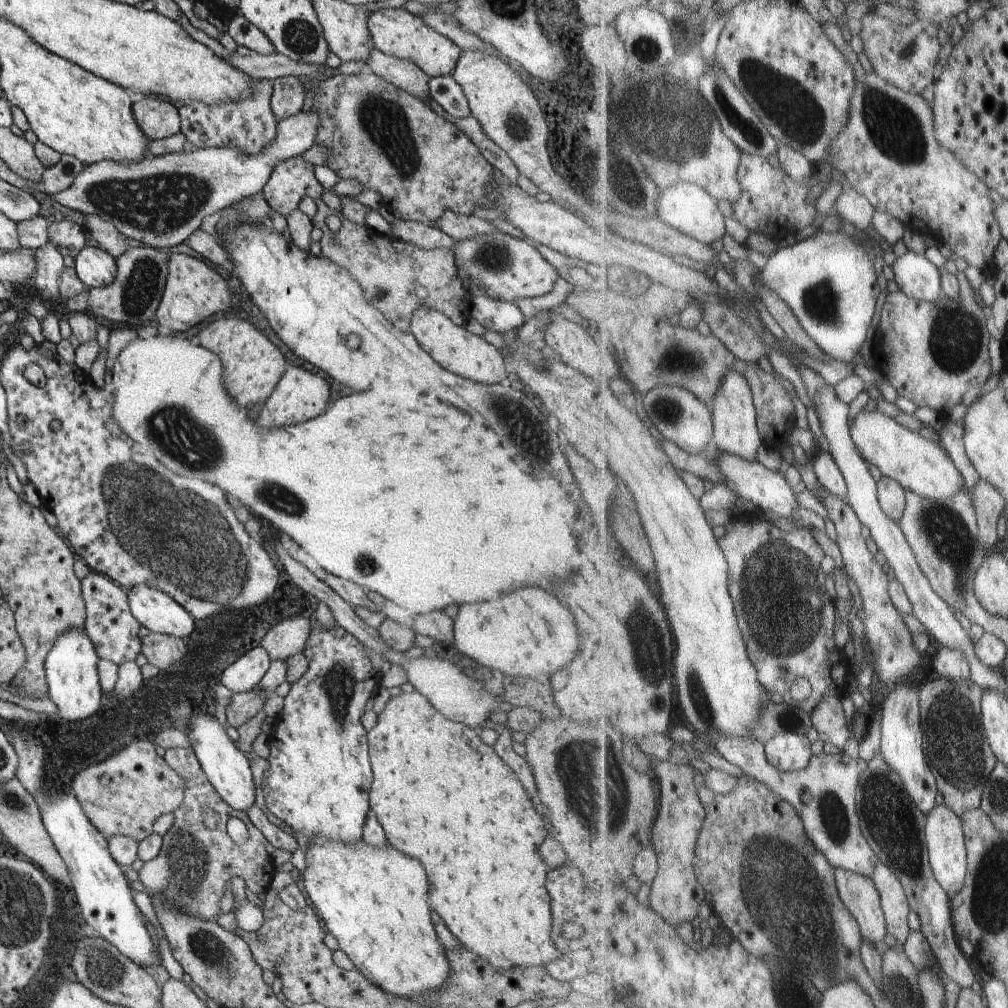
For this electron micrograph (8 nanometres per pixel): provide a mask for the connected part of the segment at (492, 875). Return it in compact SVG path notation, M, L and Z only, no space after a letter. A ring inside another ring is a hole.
M402 692L398 696L392 696L385 706L384 711L378 715L376 726L367 733L367 740L370 740L370 760L372 760L373 773L370 808L374 810L380 826L384 828L388 842L398 852L416 858L422 864L422 868L426 870L428 884L430 884L430 896L432 896L432 900L440 898L440 902L436 902L436 904L429 902L431 907L444 920L444 924L460 944L464 944L468 950L476 952L482 960L490 962L494 968L500 968L500 970L508 970L514 967L538 968L538 966L545 966L552 960L558 960L563 954L556 949L550 938L552 914L550 914L550 896L544 888L544 884L546 884L546 864L536 854L538 846L546 838L546 828L544 828L542 816L534 810L530 797L526 796L526 792L524 792L526 788L522 786L522 782L510 770L510 766L498 756L494 747L488 746L482 741L480 731L465 724L448 720L419 692Z

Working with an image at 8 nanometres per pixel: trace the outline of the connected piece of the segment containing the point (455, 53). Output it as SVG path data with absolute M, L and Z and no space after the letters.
M386 8L373 12L368 16L368 30L372 36L372 44L380 52L398 60L412 62L429 77L450 75L460 58L461 50L455 42L446 38L444 34L438 34L436 30L426 26L419 16L404 8Z

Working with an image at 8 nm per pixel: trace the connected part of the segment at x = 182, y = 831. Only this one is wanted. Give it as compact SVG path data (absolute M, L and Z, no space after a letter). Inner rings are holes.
M191 747L166 749L166 755L163 758L170 768L184 777L185 792L183 804L173 813L174 825L163 837L163 846L160 853L153 860L144 863L140 871L138 871L138 879L144 885L145 892L151 897L151 900L155 895L161 895L164 901L167 901L180 913L185 913L204 921L216 921L217 917L221 914L220 903L227 889L228 878L240 877L244 880L247 887L255 890L262 889L266 891L270 887L277 870L273 863L273 858L266 852L268 842L264 834L249 822L246 812L236 811L224 803L224 800L209 784L205 773L201 770L198 758ZM204 806L211 807L216 812L218 820L216 829L208 829L203 824L201 810ZM232 817L242 818L248 828L248 840L242 845L236 845L227 834L227 822Z

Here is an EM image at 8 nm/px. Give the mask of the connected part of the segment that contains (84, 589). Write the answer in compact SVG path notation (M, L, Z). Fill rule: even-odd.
M90 571L81 580L81 592L86 608L85 630L100 659L115 662L120 666L128 661L136 661L142 653L140 637L141 624L134 618L129 604L127 590L100 572Z

